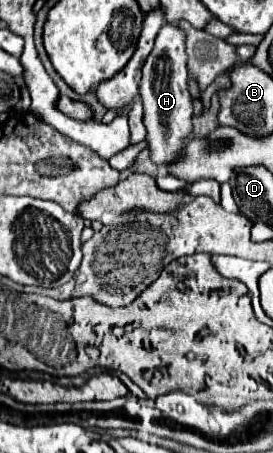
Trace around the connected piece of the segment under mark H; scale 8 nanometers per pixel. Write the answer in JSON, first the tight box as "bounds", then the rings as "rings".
{"bounds":[140,24,192,164],"rings":[[[164,24],[156,36],[156,44],[150,56],[146,58],[142,66],[142,82],[140,82],[140,96],[144,102],[144,124],[148,128],[146,140],[150,144],[152,160],[158,164],[172,162],[174,154],[178,154],[184,146],[182,140],[192,130],[192,98],[188,92],[188,78],[190,78],[190,72],[188,72],[188,62],[186,62],[186,32],[174,24]]]}

